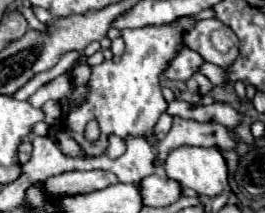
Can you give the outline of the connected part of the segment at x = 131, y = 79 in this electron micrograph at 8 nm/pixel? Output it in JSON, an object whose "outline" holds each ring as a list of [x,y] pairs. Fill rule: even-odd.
{"outline":[[[178,18],[172,24],[146,26],[122,32],[126,34],[126,50],[120,62],[112,64],[104,60],[100,66],[92,66],[86,100],[82,104],[68,102],[70,112],[66,114],[62,128],[70,130],[70,138],[74,138],[82,146],[82,150],[86,150],[88,154],[104,154],[108,148],[110,134],[116,134],[122,140],[126,140],[128,136],[154,138],[154,126],[160,114],[166,112],[166,100],[160,92],[158,78],[182,46],[182,32],[190,30],[194,24],[196,22],[190,18]],[[92,118],[98,118],[102,130],[100,140],[96,144],[84,140],[84,126]]]}

